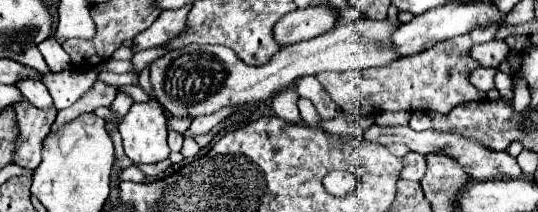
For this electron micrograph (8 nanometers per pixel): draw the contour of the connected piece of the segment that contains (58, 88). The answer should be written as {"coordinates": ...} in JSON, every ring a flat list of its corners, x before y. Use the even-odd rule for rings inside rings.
{"coordinates":[[66,69,60,73,43,75,43,83,50,91,56,109,66,109,76,103,98,79,94,69]]}

